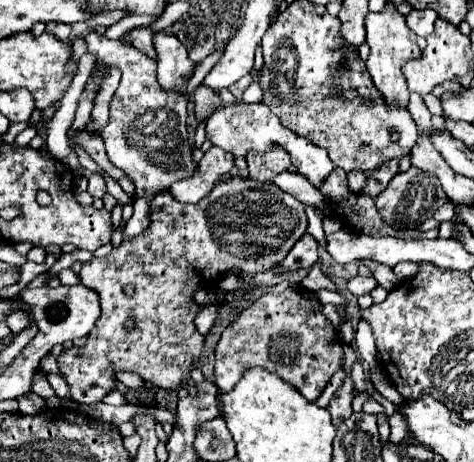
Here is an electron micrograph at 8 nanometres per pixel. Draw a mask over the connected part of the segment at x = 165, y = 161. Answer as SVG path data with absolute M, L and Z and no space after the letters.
M91 32L85 40L89 52L93 52L99 65L107 70L104 73L99 70L101 83L111 66L119 66L123 72L119 88L111 100L111 118L103 128L101 138L109 160L117 168L125 170L125 174L135 182L135 212L123 228L123 240L127 240L139 236L149 226L151 198L169 188L173 182L189 178L197 170L197 164L191 160L191 144L187 140L187 98L177 90L163 90L155 76L155 60L135 50L131 44L109 40L99 32Z

